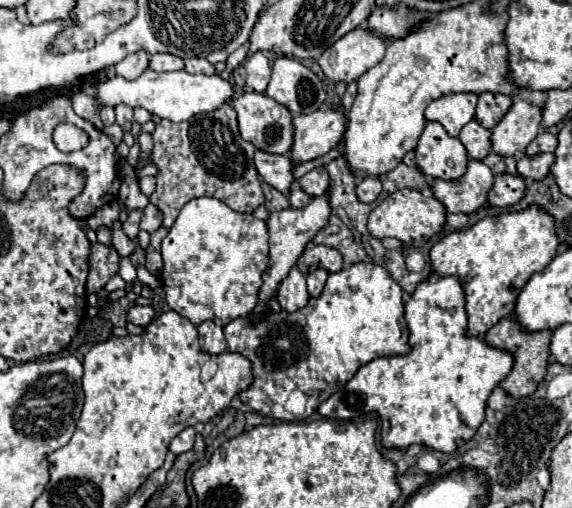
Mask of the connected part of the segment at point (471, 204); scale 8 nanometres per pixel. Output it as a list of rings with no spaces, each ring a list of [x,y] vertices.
[[[472,159],[468,171],[456,181],[434,179],[434,197],[446,207],[448,213],[474,213],[488,203],[488,189],[492,189],[494,173],[482,163]]]

